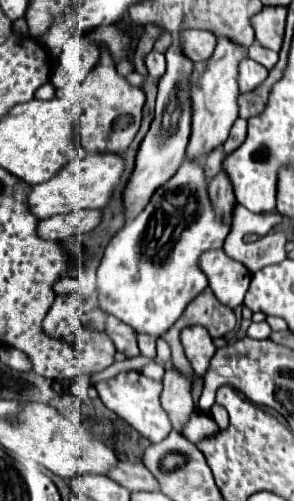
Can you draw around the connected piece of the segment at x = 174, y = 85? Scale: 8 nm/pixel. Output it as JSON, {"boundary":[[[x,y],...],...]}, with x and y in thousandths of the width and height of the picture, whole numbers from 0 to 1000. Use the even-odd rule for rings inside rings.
{"boundary":[[[588,80],[575,100],[561,104],[561,112],[568,112],[568,144],[541,160],[527,236],[520,236],[520,248],[514,248],[500,271],[486,275],[486,283],[473,291],[459,339],[452,339],[446,359],[418,383],[418,399],[432,407],[432,431],[466,427],[507,403],[527,375],[554,371],[595,347],[609,327],[629,319],[629,299],[636,299],[636,283],[650,271],[656,216],[650,216],[650,172],[643,168],[650,168],[650,144],[663,140],[663,128],[656,128],[656,120],[643,120],[622,108],[609,80]]]}

